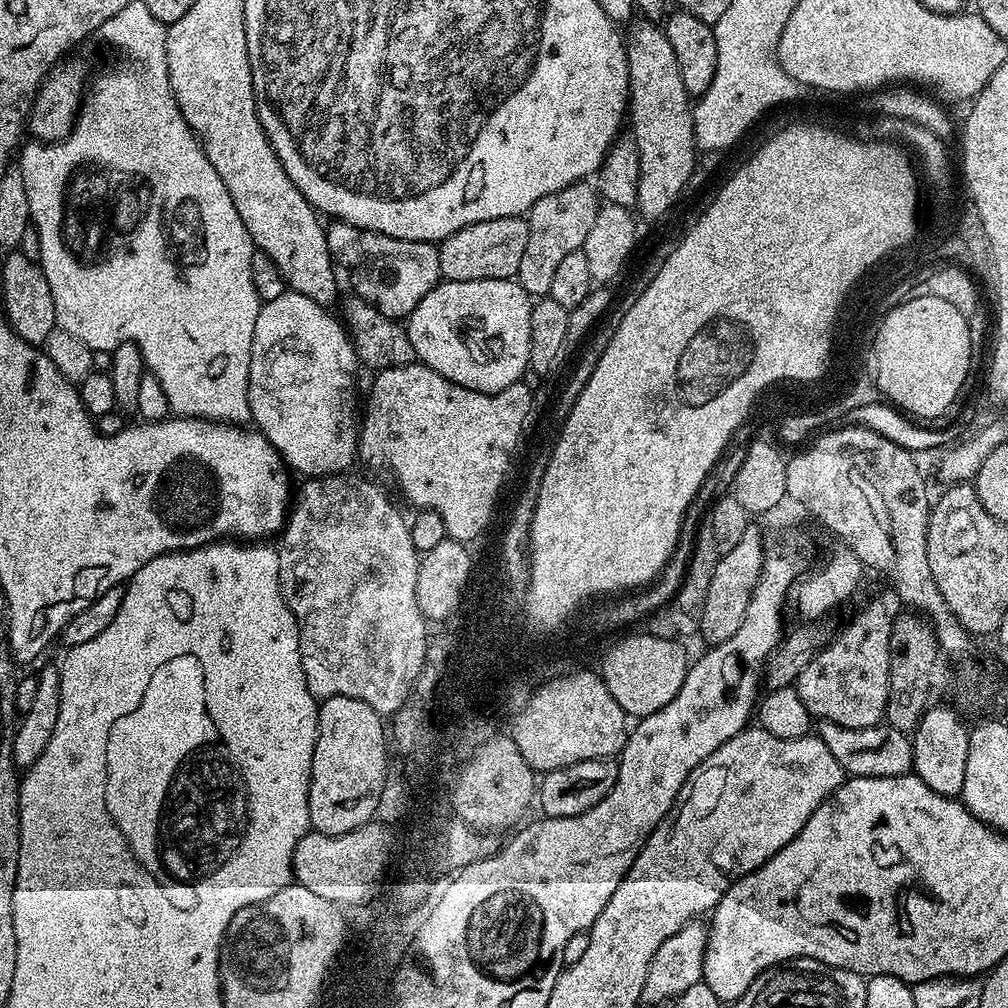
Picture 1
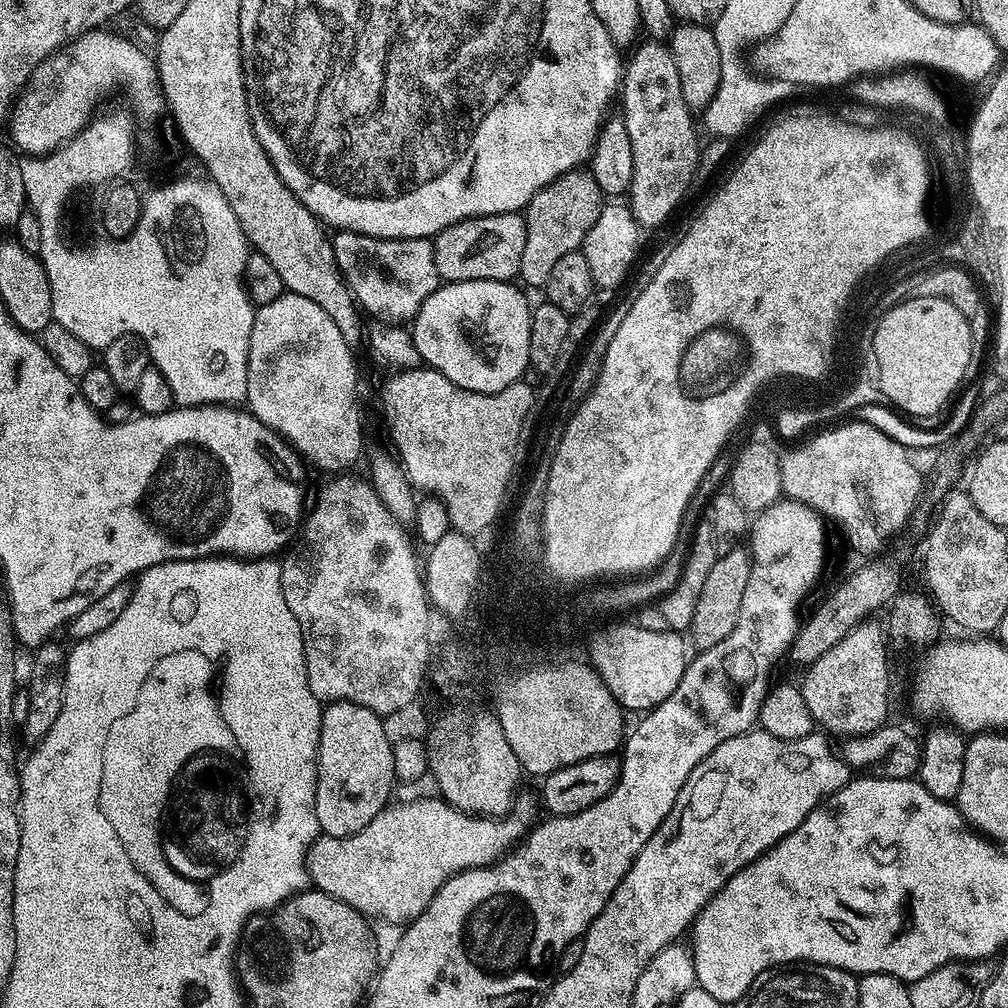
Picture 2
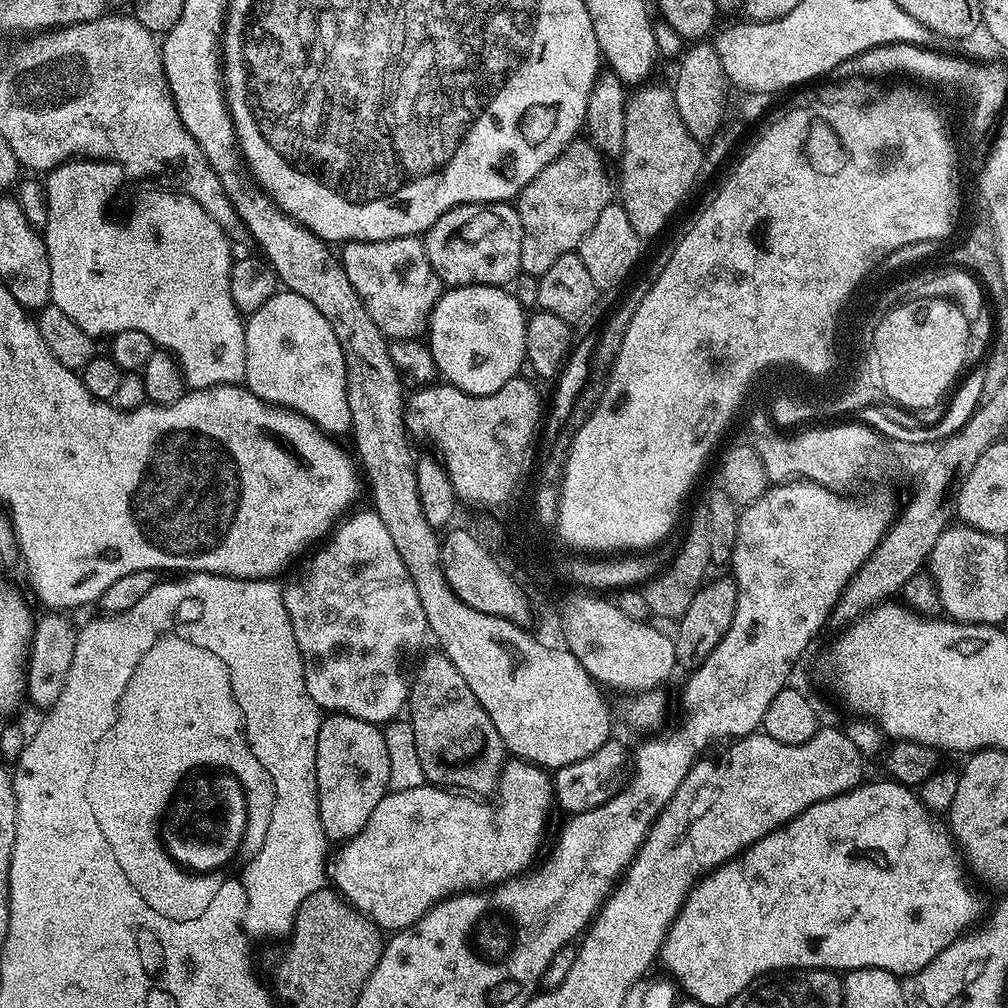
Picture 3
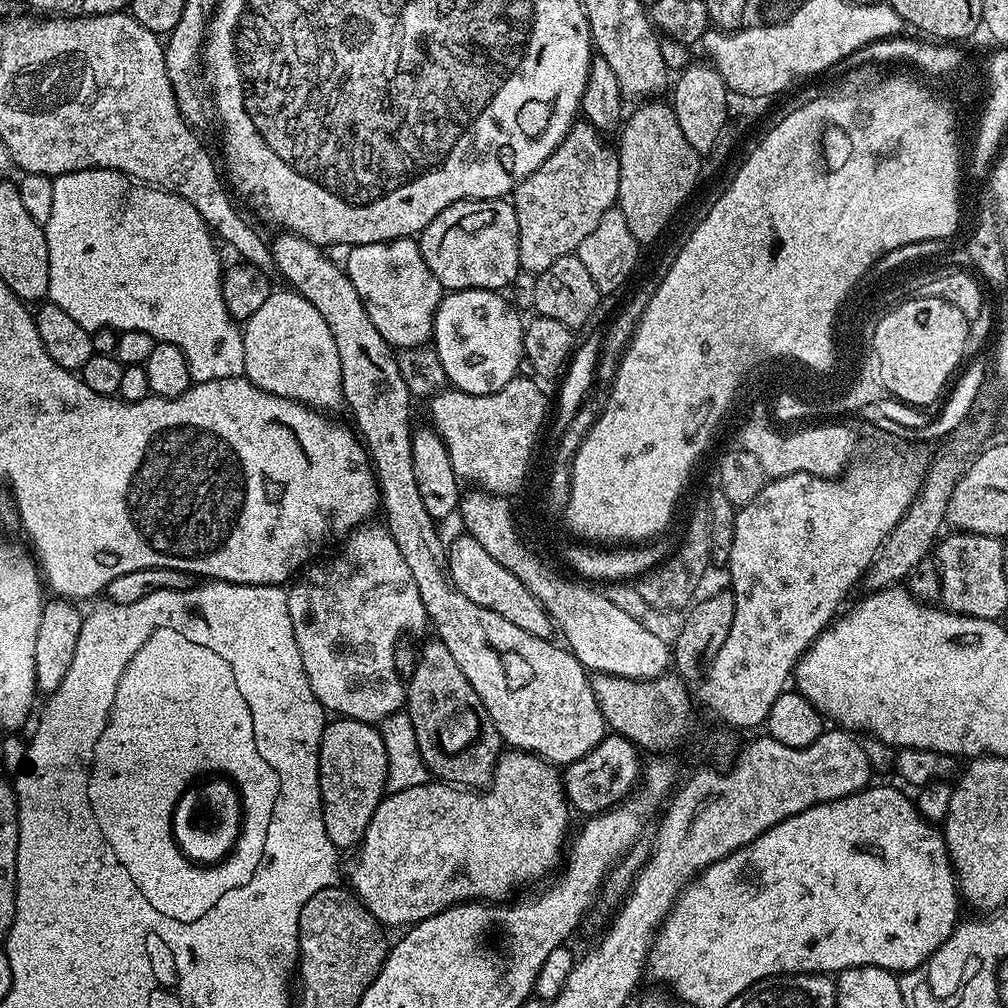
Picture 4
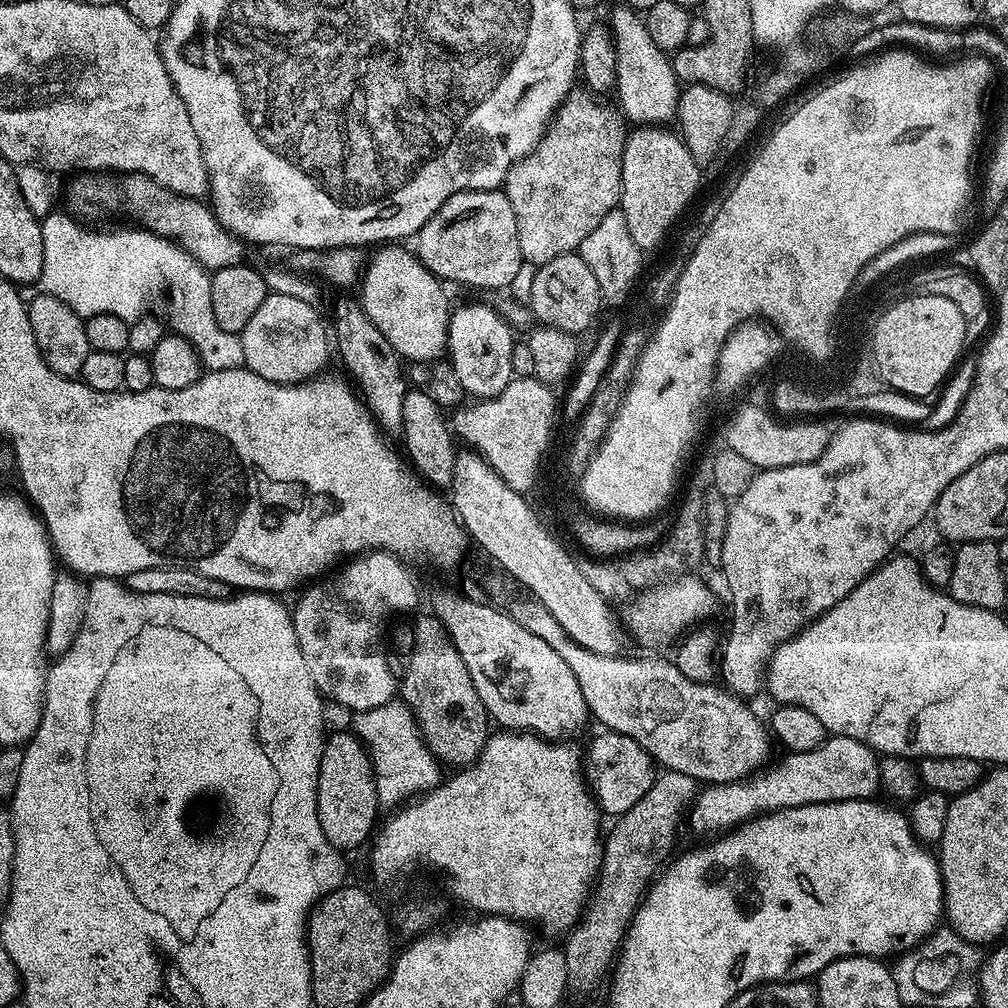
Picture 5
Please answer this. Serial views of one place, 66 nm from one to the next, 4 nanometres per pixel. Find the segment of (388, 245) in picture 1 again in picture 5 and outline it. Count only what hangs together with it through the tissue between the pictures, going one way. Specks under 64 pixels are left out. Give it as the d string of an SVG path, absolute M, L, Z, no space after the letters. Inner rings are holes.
M380 246L373 252L376 253L369 260L367 257L358 284L358 299L364 305L364 313L405 361L441 359L448 346L450 315L445 285L416 257L415 251L407 252L404 246Z

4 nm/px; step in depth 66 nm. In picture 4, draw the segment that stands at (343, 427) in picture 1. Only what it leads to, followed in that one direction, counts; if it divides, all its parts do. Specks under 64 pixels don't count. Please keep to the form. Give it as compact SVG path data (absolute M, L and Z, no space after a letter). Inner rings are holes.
M273 290L270 298L250 318L243 321L244 376L264 392L296 400L317 410L341 407L342 362L338 362L338 346L326 318L291 290Z

